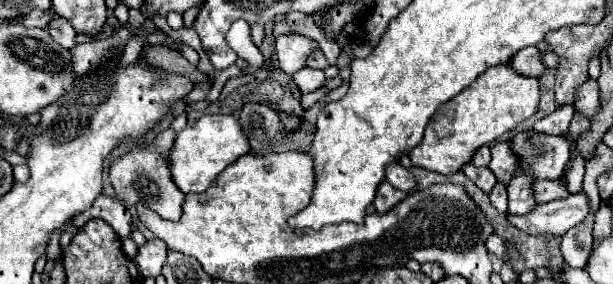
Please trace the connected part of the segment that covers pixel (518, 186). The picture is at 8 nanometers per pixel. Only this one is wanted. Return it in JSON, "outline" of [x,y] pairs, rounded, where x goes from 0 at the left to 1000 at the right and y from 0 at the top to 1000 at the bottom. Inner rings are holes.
{"outline":[[[856,458],[856,465],[843,465],[834,493],[834,528],[837,542],[847,556],[847,585],[840,620],[830,641],[830,754],[840,761],[856,761],[863,746],[869,746],[869,732],[876,725],[873,697],[869,697],[869,648],[876,627],[899,627],[909,634],[915,627],[922,577],[928,570],[928,507],[925,493],[918,493],[918,479],[896,479],[896,472],[883,472],[873,458]]]}

